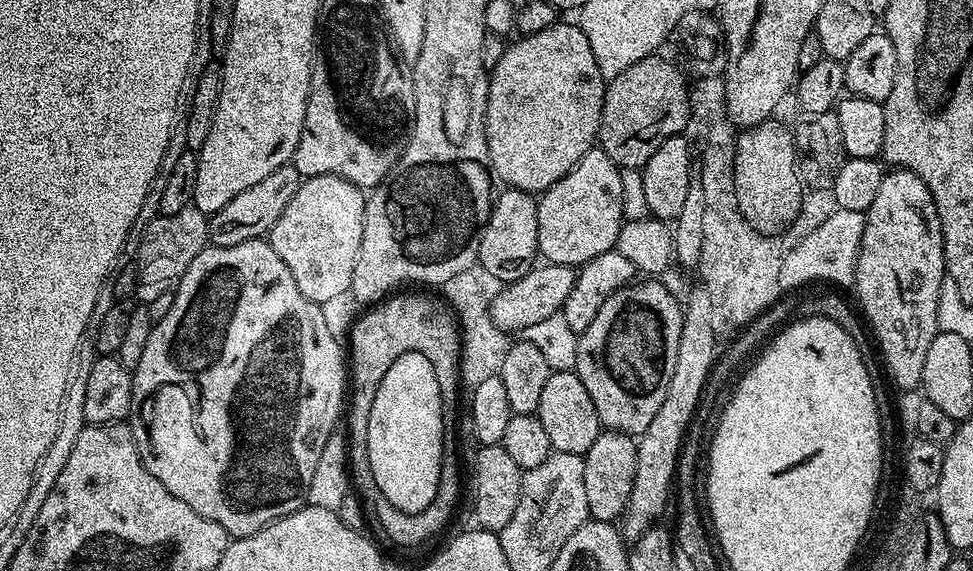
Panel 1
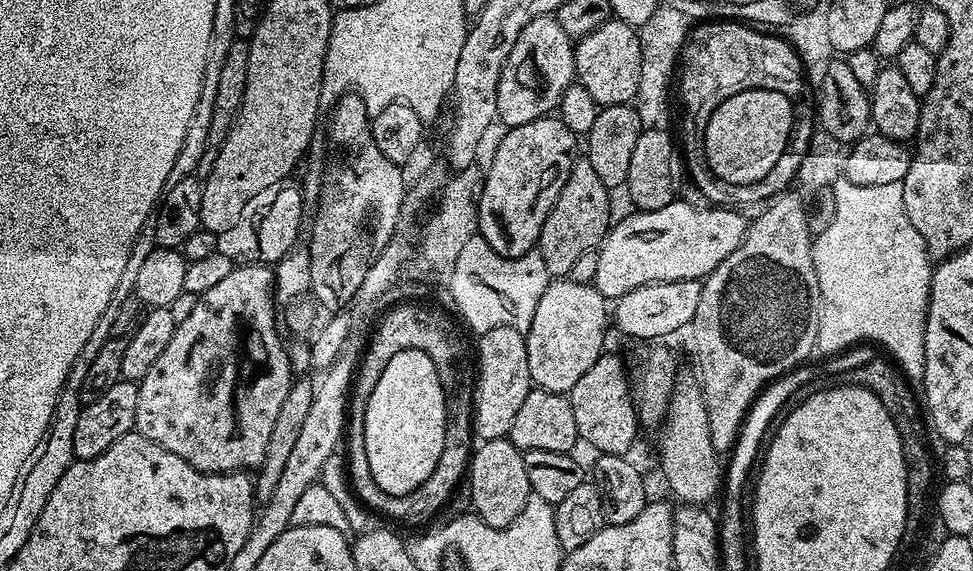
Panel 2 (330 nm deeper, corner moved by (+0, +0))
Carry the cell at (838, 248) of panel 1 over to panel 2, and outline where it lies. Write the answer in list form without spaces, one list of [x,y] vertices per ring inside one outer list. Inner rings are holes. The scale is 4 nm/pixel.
[[[840,178],[832,184],[831,189],[834,194],[833,222],[811,241],[814,270],[818,274],[818,290],[820,291],[820,325],[818,326],[815,351],[821,352],[822,357],[829,358],[839,352],[849,351],[853,346],[859,345],[856,344],[859,340],[873,340],[874,343],[881,344],[900,363],[901,369],[899,368],[899,371],[905,377],[910,374],[924,374],[924,367],[926,366],[924,331],[928,317],[928,296],[932,292],[934,264],[929,257],[928,247],[922,238],[922,234],[918,234],[918,230],[914,230],[910,218],[906,218],[906,206],[902,202],[903,183],[886,182],[886,186],[858,186],[853,180]]]

